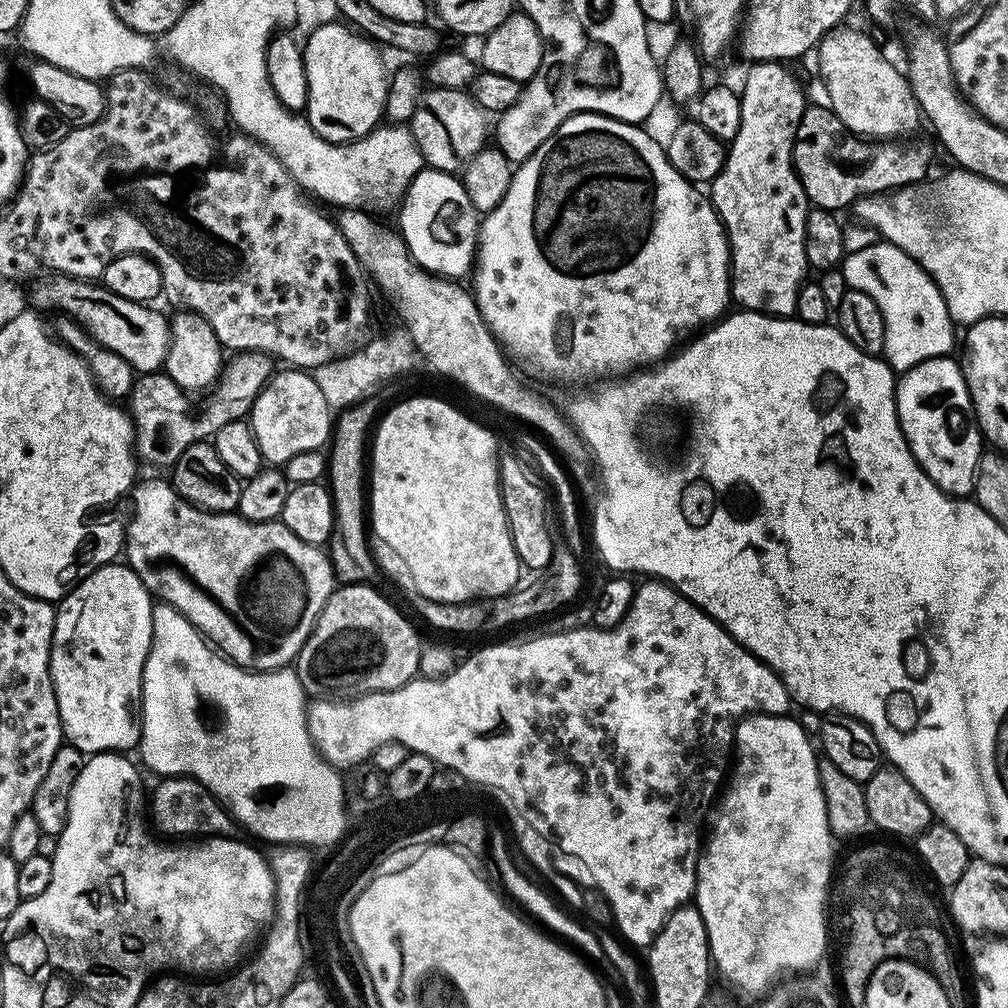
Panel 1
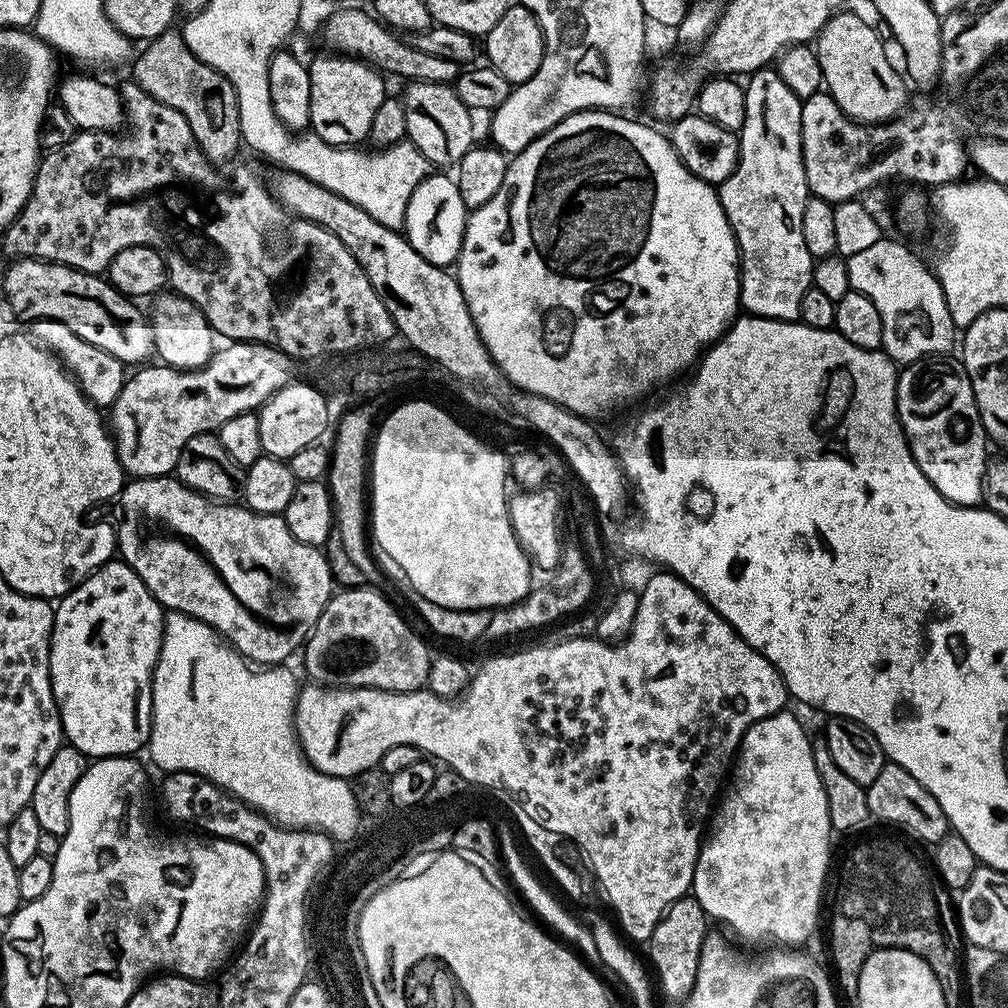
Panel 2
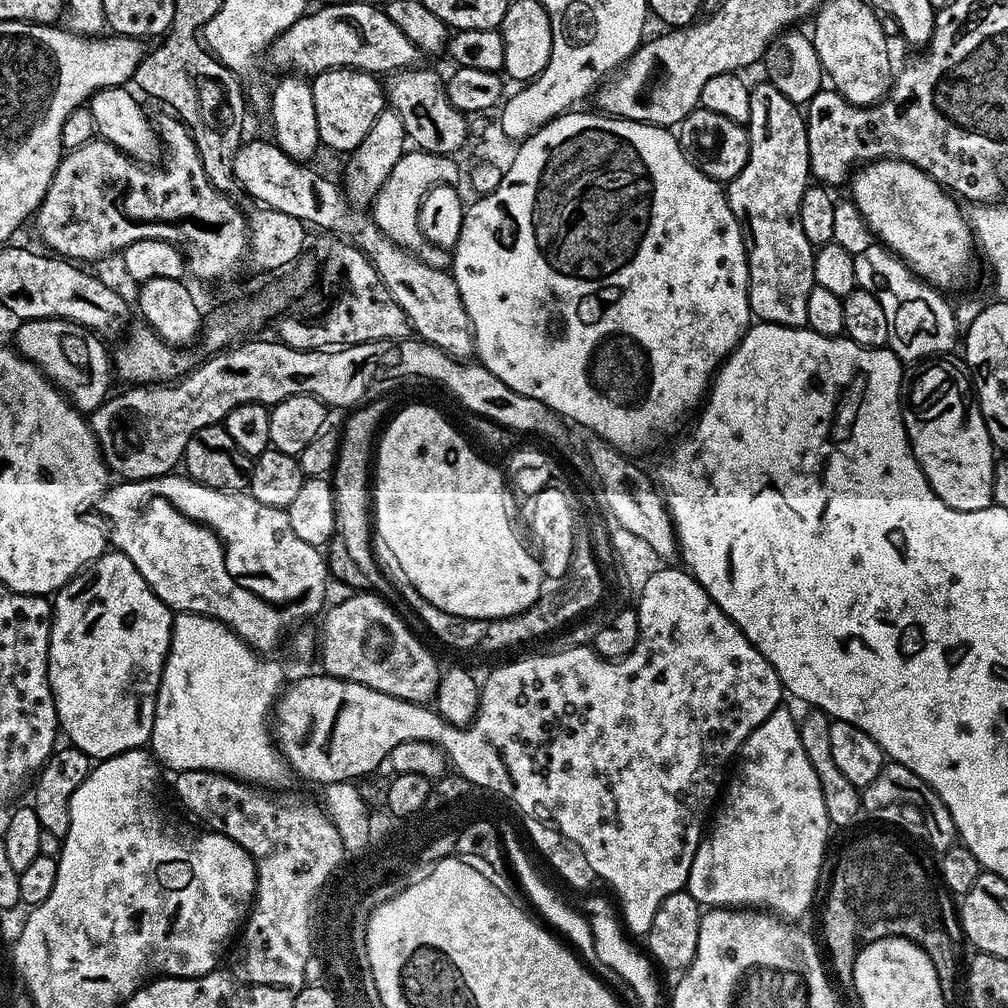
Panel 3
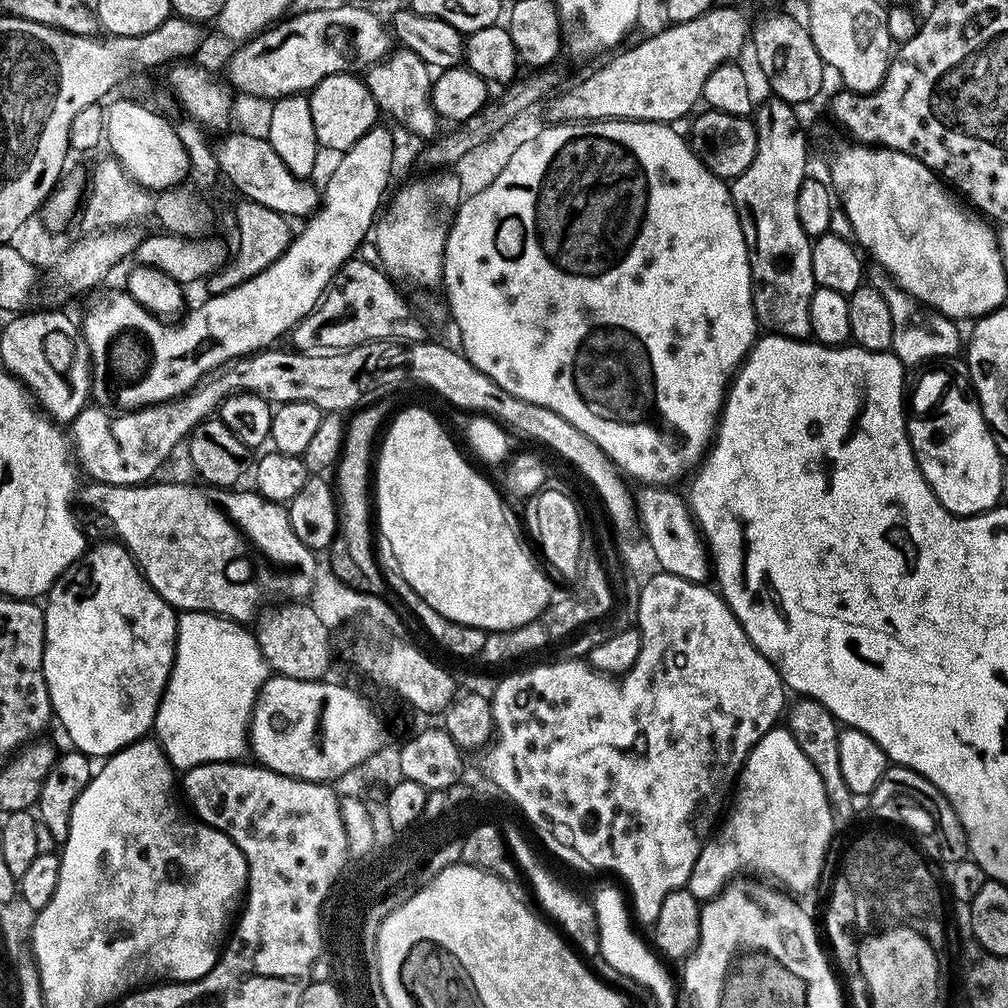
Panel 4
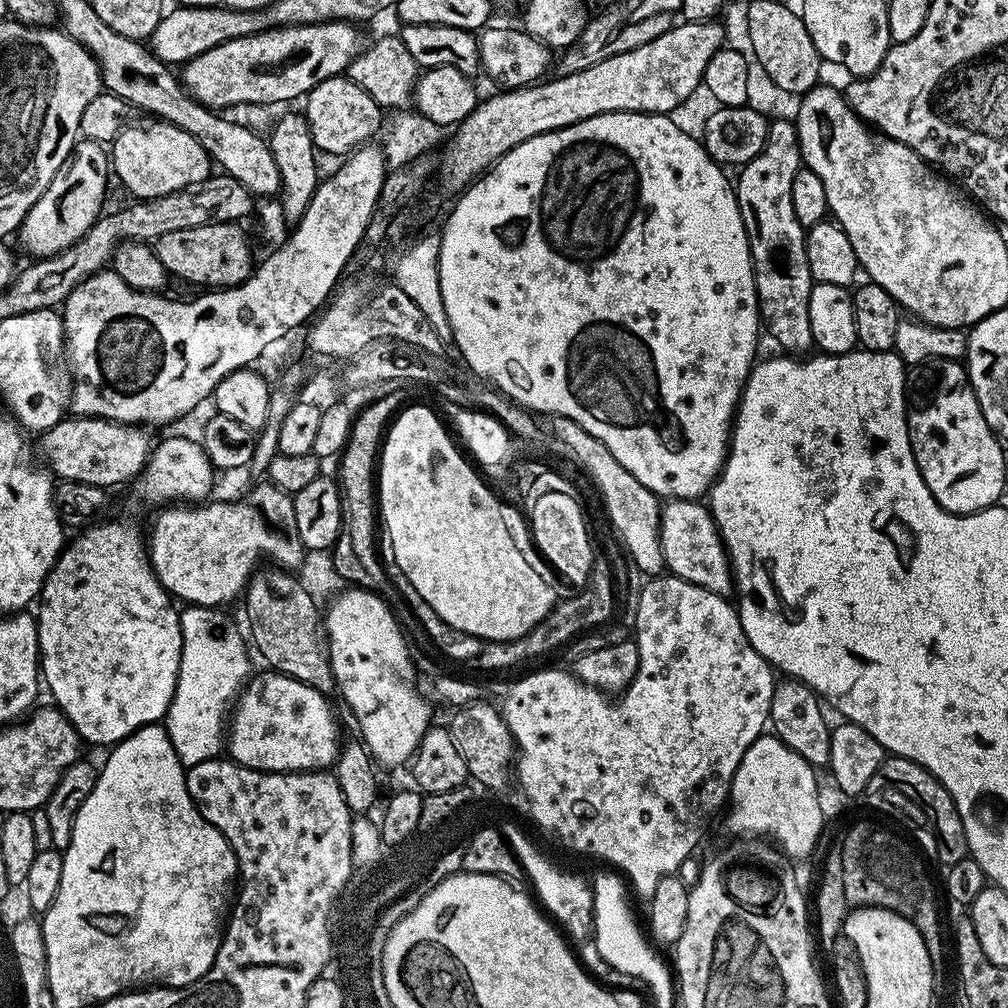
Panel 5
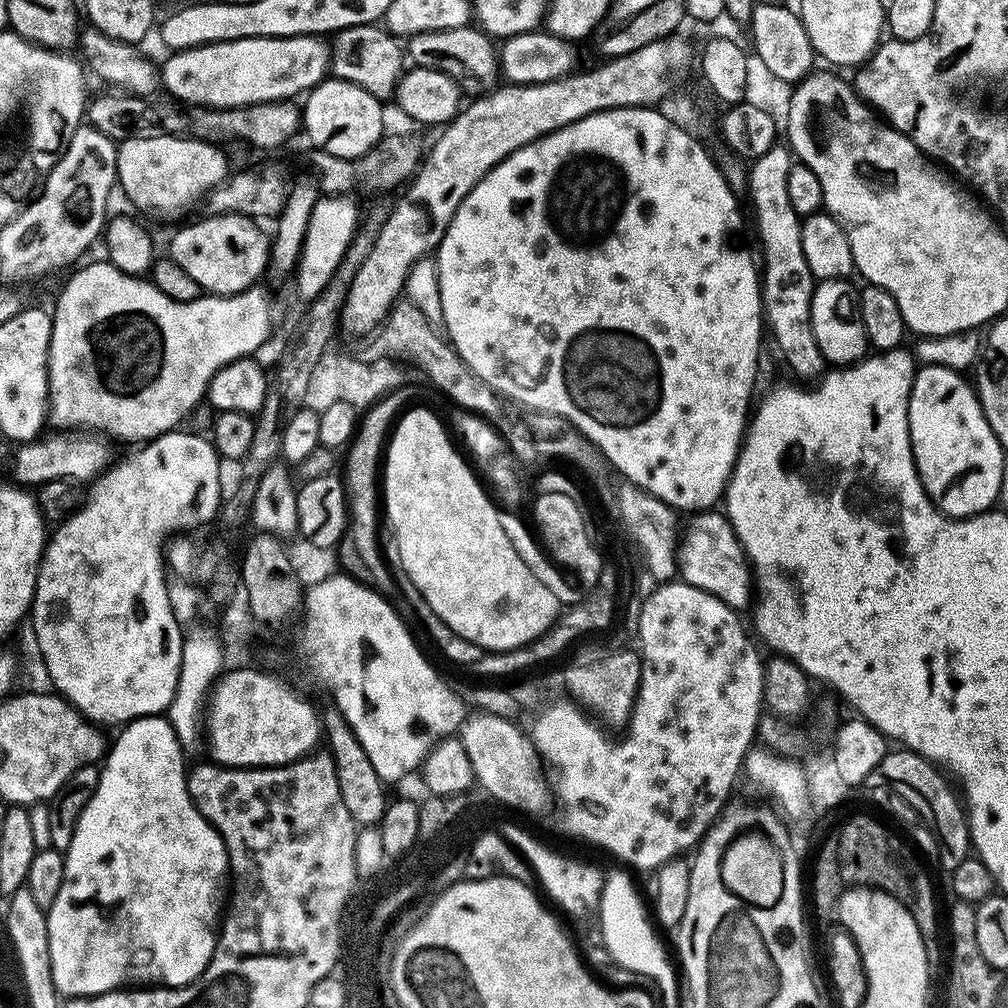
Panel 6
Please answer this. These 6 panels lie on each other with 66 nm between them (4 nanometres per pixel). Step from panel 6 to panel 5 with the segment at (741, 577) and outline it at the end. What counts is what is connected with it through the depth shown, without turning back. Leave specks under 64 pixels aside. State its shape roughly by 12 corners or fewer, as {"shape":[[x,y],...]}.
{"shape":[[665,499],[671,575],[725,598],[732,564],[707,503]]}

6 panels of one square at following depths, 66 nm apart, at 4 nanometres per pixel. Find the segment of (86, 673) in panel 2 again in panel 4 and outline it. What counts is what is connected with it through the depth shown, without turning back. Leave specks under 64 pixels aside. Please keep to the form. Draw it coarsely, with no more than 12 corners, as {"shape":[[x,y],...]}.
{"shape":[[120,542],[46,594],[42,670],[77,752],[145,739],[177,613]]}

